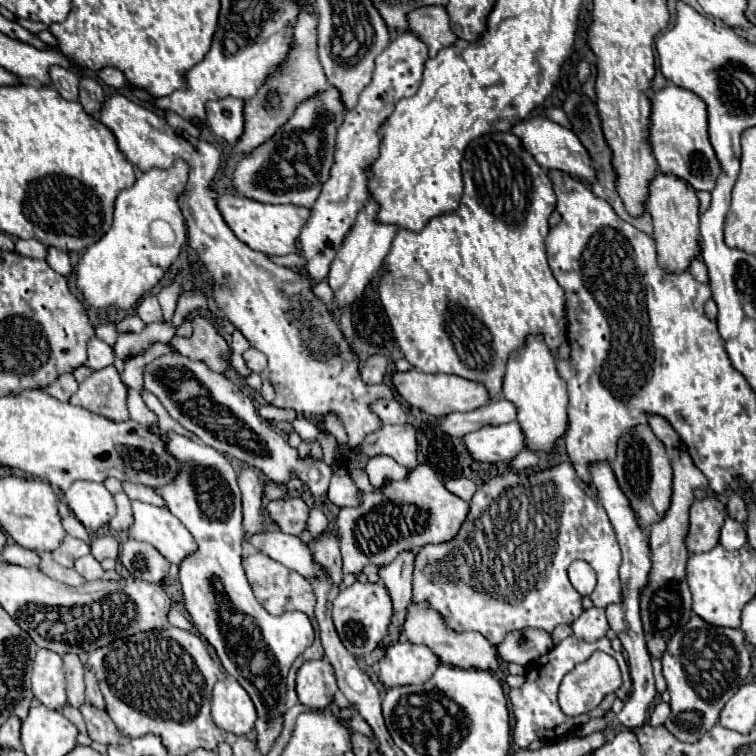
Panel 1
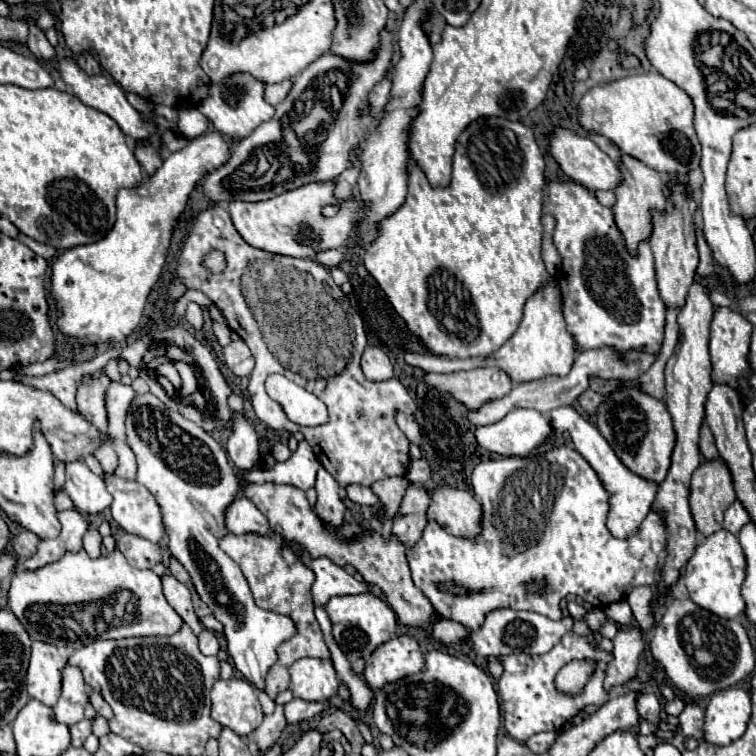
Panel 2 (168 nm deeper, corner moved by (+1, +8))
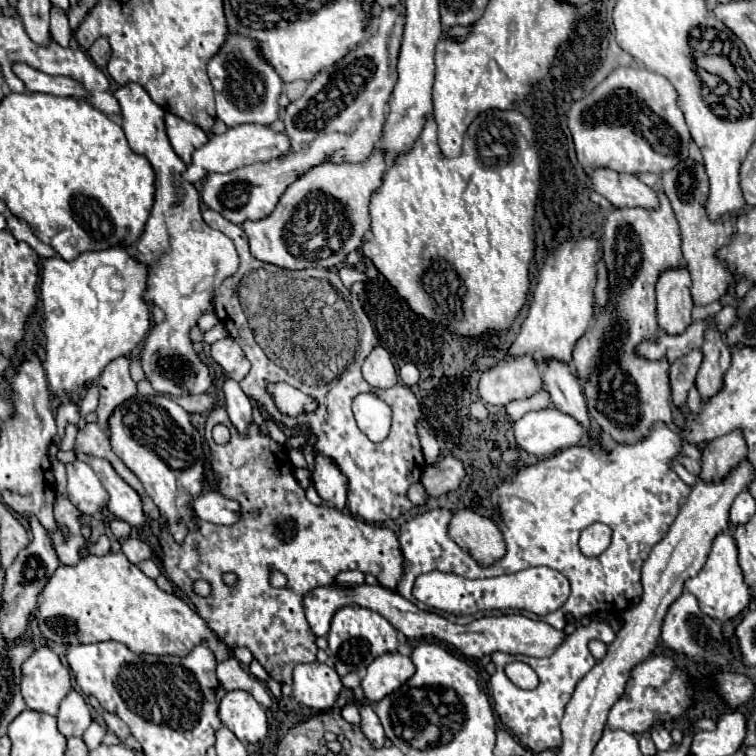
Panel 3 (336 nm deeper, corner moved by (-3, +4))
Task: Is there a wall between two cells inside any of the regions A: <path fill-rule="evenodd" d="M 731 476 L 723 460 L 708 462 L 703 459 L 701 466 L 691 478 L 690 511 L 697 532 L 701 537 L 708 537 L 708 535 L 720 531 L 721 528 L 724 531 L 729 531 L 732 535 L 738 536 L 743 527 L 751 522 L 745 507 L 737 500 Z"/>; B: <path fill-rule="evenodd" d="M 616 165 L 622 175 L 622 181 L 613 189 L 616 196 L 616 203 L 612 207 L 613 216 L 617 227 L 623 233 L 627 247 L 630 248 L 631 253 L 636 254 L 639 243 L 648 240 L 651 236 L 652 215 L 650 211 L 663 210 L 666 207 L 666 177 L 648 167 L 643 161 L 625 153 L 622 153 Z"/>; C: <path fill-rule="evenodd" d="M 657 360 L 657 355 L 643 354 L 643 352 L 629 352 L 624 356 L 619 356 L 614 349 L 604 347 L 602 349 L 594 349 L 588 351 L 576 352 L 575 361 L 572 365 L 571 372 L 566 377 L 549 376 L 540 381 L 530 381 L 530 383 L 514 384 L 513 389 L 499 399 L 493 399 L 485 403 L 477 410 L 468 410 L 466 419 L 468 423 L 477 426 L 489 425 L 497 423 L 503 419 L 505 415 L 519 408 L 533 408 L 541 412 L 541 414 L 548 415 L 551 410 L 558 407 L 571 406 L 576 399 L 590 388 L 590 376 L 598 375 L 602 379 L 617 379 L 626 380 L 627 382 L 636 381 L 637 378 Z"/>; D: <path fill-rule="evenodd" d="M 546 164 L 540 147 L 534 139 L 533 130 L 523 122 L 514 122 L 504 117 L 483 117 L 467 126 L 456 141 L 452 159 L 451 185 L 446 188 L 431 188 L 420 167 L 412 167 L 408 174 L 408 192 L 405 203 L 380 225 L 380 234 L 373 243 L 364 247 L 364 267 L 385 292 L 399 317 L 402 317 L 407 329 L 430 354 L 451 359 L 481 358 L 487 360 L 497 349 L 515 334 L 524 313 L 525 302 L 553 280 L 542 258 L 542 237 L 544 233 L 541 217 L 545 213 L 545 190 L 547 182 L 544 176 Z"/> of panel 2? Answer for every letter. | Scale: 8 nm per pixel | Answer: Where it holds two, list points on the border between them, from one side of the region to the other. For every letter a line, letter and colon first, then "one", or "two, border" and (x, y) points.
A: two, border (736, 499), (724, 511), (721, 520), (722, 527)
B: one
C: one
D: one

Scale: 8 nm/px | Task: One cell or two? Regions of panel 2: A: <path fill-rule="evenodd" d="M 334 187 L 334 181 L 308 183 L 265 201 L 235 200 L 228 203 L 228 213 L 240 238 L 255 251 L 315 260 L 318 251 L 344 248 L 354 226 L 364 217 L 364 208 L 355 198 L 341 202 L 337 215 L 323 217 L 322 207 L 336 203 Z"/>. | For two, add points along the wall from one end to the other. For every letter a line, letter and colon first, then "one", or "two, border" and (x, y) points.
A: one

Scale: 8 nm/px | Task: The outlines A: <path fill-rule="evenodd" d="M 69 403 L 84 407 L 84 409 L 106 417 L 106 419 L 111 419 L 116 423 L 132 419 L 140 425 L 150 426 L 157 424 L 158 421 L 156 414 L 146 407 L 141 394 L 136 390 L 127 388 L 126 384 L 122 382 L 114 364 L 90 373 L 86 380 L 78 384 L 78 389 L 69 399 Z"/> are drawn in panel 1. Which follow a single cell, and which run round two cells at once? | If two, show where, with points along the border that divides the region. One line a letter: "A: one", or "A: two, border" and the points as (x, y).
A: two, border (128, 388), (126, 405), (130, 418)

